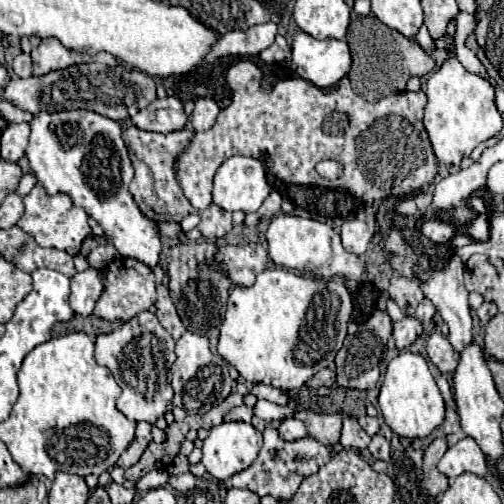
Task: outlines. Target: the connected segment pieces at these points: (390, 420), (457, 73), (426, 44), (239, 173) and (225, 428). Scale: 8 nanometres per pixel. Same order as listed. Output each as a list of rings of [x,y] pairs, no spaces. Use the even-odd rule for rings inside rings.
[[[401,351],[395,359],[389,361],[379,391],[379,409],[391,431],[409,439],[427,437],[435,427],[443,423],[445,403],[425,357],[419,353]]]
[[[447,55],[443,65],[429,75],[425,93],[427,107],[423,125],[441,165],[459,165],[465,153],[471,153],[479,143],[495,137],[503,127],[503,117],[495,107],[495,89],[489,79],[469,73],[455,55]]]
[[[423,25],[421,29],[419,29],[419,33],[417,33],[417,37],[415,37],[415,41],[427,51],[427,53],[433,53],[437,47],[435,47],[435,43],[433,43],[433,39],[431,39],[431,35],[429,35],[429,31],[427,31],[427,27]]]
[[[229,157],[215,173],[213,203],[229,213],[257,211],[269,193],[271,187],[259,159]]]
[[[221,423],[203,441],[201,463],[213,479],[225,481],[255,461],[259,443],[261,433],[251,423]]]

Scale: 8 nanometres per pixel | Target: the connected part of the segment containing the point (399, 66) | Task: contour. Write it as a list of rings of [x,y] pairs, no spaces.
[[[375,15],[353,17],[347,31],[347,43],[353,57],[351,73],[347,77],[355,93],[359,93],[359,97],[371,103],[391,93],[403,91],[409,77],[423,77],[435,67],[435,61],[431,59],[431,55],[427,55],[415,41],[405,39],[397,31],[393,31],[393,37],[391,37],[391,29],[385,27]]]

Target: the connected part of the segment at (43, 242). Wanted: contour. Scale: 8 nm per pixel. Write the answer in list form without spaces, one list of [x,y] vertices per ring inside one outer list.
[[[35,183],[35,187],[31,189],[31,193],[27,197],[23,197],[25,203],[25,213],[19,219],[19,227],[29,233],[37,245],[41,247],[49,247],[49,249],[63,249],[69,255],[77,255],[81,251],[81,243],[85,237],[91,235],[91,227],[87,223],[87,213],[83,209],[79,209],[77,205],[73,205],[71,197],[67,197],[65,193],[57,193],[57,195],[49,195],[43,185]]]

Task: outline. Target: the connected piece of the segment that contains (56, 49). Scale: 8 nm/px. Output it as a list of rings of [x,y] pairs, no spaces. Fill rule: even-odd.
[[[53,37],[41,39],[39,47],[31,51],[31,59],[33,59],[33,75],[45,75],[55,69],[65,69],[69,65],[89,63],[89,61],[99,61],[109,67],[117,65],[117,59],[109,53],[97,53],[97,55],[75,53],[73,49],[67,49],[61,41],[55,41]]]

